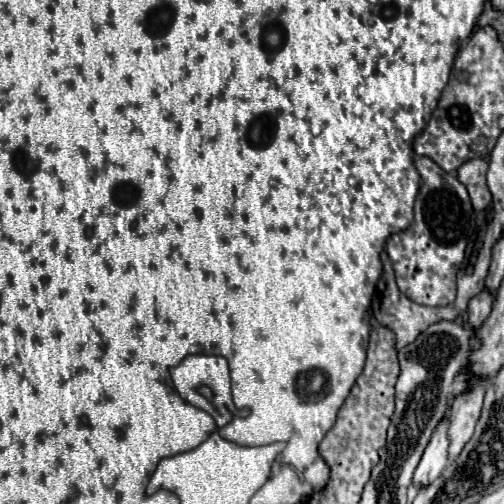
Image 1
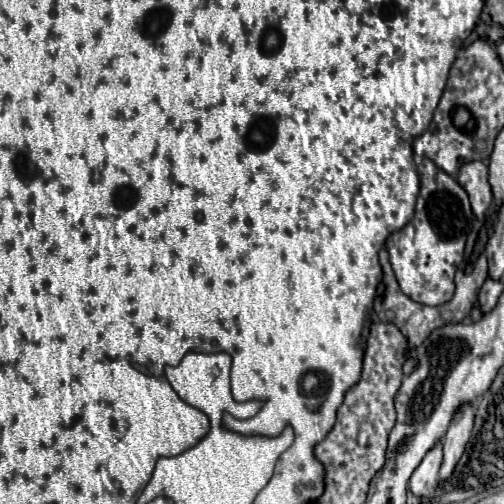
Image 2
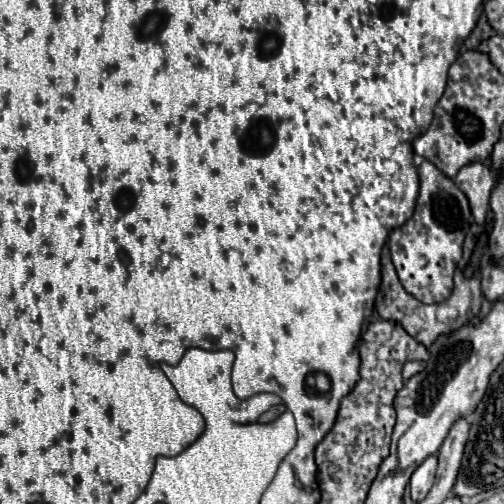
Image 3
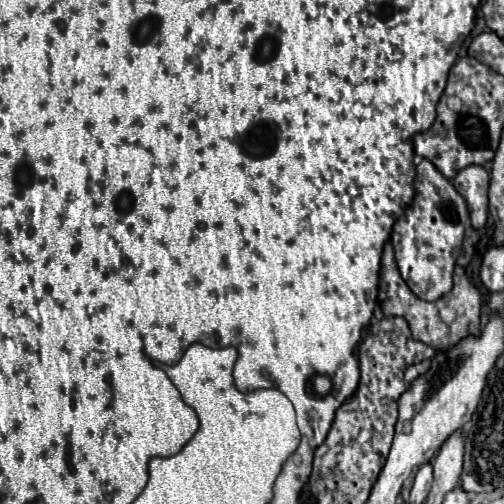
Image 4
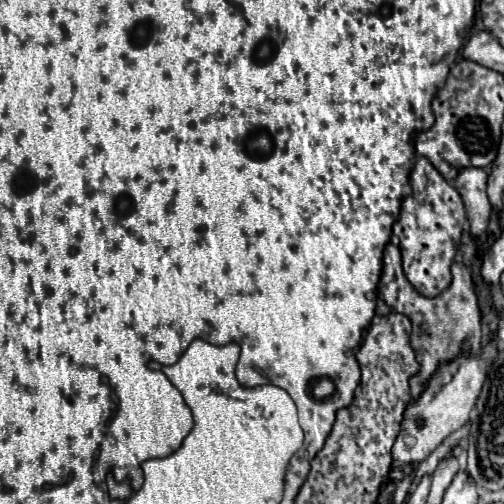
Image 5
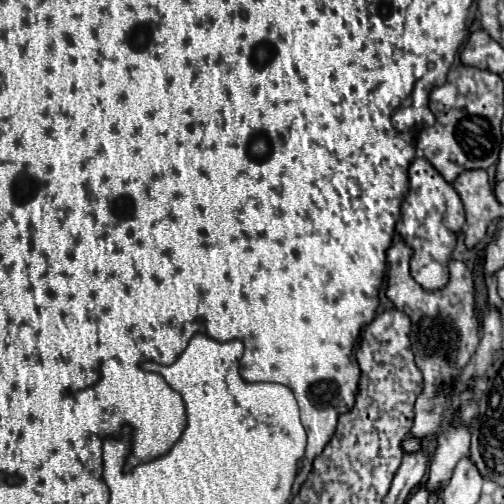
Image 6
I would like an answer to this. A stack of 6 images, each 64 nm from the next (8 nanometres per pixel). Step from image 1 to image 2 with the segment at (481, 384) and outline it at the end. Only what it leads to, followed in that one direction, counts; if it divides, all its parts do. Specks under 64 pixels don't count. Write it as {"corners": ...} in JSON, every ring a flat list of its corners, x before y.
{"corners":[[472,404,460,408,456,412,456,416,452,418,452,424,442,440,444,460,442,460,442,468,440,468,440,484,444,484,452,476,452,472,454,472,462,452,464,452,464,446,470,438,472,420,474,420,474,406]]}

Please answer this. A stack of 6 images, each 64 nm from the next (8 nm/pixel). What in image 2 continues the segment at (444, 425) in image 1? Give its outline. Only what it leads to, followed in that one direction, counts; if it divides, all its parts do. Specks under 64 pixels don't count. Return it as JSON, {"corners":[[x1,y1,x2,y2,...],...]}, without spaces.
{"corners":[[436,444,420,462,420,466,414,470,410,478,410,490,416,498,424,500,428,498,436,488,436,476,440,472,440,460,442,460,442,444]]}

